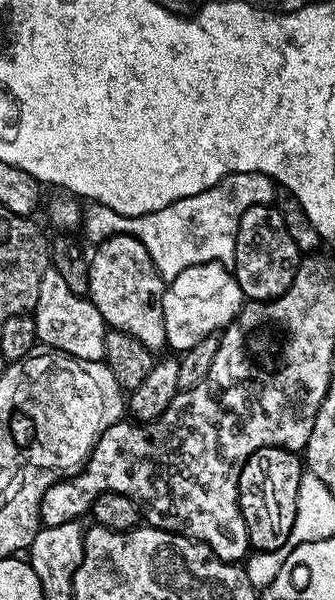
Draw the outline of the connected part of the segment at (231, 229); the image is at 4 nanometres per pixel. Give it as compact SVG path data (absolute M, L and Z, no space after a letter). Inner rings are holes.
M244 172L243 174L229 174L226 178L219 178L212 188L208 188L191 198L176 200L172 204L168 204L168 208L160 208L151 214L132 216L131 218L121 214L118 218L114 218L116 212L112 212L112 208L94 210L90 205L87 205L82 216L80 230L81 233L86 233L91 238L91 243L94 244L103 242L105 238L110 238L114 234L131 234L140 240L140 244L144 244L144 248L148 248L148 256L152 256L160 276L164 280L169 280L180 276L180 272L184 272L184 268L192 268L196 264L204 264L205 262L233 263L240 216L244 216L244 212L253 206L265 206L273 203L275 187L269 174Z

